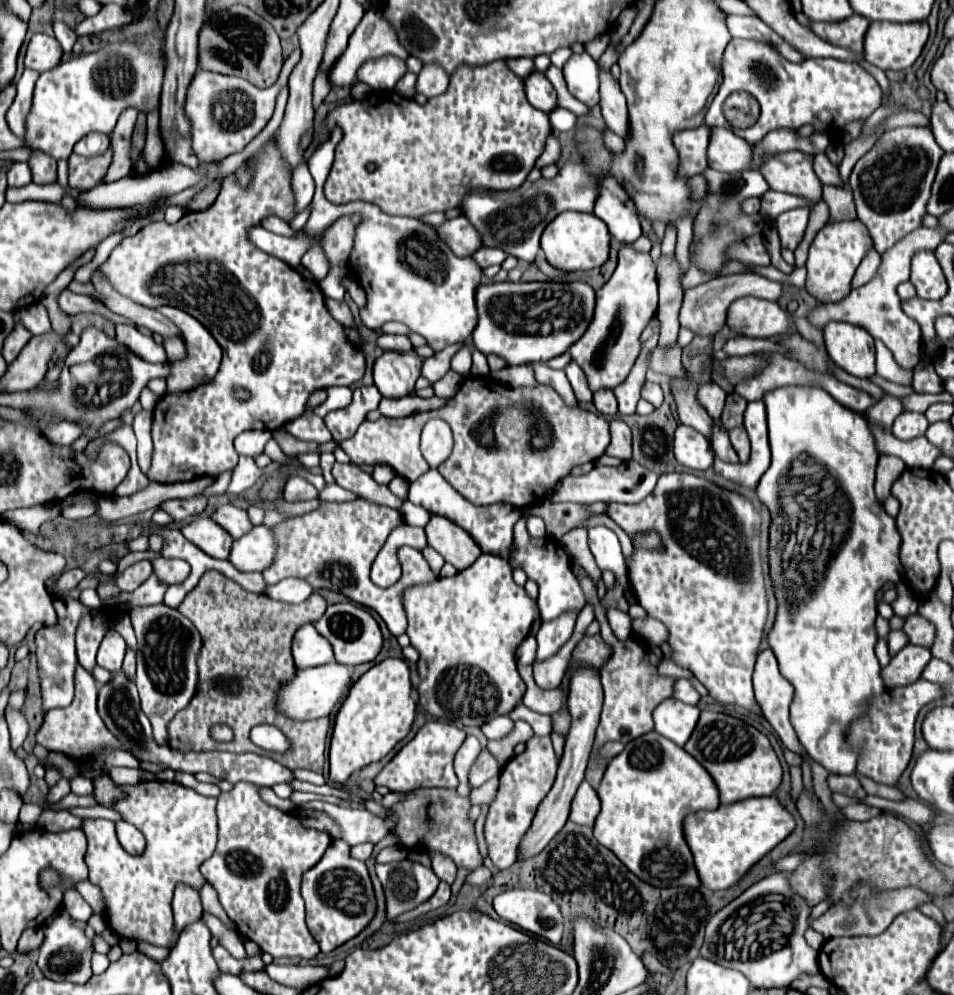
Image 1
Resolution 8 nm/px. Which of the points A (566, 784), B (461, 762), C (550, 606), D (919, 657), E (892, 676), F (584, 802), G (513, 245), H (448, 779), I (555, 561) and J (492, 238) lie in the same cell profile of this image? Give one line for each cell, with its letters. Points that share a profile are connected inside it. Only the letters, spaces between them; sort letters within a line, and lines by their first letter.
A
B
C I
D E
F
G J
H

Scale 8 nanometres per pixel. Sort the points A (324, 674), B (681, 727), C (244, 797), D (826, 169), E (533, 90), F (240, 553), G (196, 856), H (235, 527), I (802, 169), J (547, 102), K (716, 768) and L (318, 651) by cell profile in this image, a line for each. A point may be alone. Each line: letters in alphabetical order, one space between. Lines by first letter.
A
B
C
D
E J
F
G
H
I
K
L

